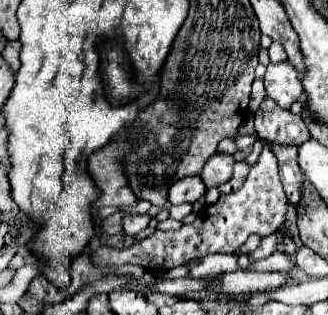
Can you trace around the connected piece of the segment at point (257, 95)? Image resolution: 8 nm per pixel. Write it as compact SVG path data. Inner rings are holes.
M256 79L256 81L252 83L252 97L250 97L250 111L252 111L252 113L258 111L258 107L260 107L260 103L262 103L264 97L266 97L266 93L264 93L264 83L262 83L262 79Z

